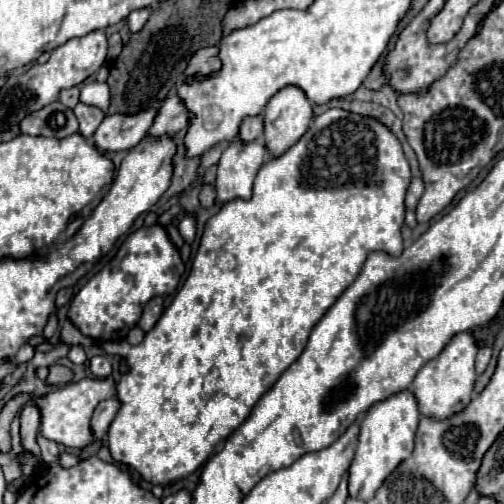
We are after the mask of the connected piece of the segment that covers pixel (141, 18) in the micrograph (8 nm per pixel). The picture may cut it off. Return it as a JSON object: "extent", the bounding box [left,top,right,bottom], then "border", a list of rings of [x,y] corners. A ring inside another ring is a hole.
{"extent":[126,9,150,33],"border":[[[138,9],[138,11],[130,13],[130,15],[126,17],[126,21],[128,21],[128,25],[130,25],[130,31],[132,31],[132,33],[140,31],[142,25],[148,21],[148,15],[150,15],[150,13],[148,13],[146,9]]]}

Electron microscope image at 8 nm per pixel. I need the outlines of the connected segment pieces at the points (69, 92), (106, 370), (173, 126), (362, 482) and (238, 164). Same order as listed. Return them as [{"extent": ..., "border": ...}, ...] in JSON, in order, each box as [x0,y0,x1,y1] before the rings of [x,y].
[{"extent":[60,87,80,107],"border":[[[70,87],[70,89],[64,89],[62,93],[60,93],[60,101],[66,105],[66,107],[76,107],[78,103],[80,103],[80,99],[78,99],[78,95],[80,95],[80,89],[78,87]]]},{"extent":[90,355,112,379],"border":[[[98,355],[98,357],[92,357],[92,359],[90,359],[90,371],[92,371],[96,377],[104,379],[104,377],[110,377],[112,365],[110,365],[110,361],[108,361],[104,355]]]},{"extent":[148,93,192,135],"border":[[[170,93],[164,101],[164,105],[160,107],[156,119],[154,119],[154,125],[150,127],[148,135],[176,135],[178,131],[182,129],[188,129],[188,123],[192,119],[192,113],[186,109],[184,101],[176,95],[176,93]]]},{"extent":[350,389,420,501],"border":[[[410,389],[394,393],[378,403],[374,403],[362,423],[360,423],[360,435],[358,435],[358,447],[356,447],[356,455],[354,461],[350,465],[350,495],[358,497],[362,501],[368,501],[374,497],[374,493],[378,491],[378,487],[382,485],[382,481],[406,459],[410,457],[412,449],[414,449],[414,435],[416,435],[416,427],[420,421],[420,411],[418,411],[418,403],[416,397]]]},{"extent":[216,139,266,203],"border":[[[234,139],[218,161],[216,193],[218,201],[226,203],[232,199],[250,199],[252,185],[260,165],[266,161],[266,147],[260,139],[250,143]]]}]

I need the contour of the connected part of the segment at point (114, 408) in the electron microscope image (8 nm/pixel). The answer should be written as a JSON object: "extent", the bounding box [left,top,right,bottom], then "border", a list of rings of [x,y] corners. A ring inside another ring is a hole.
{"extent":[92,397,120,439],"border":[[[114,397],[114,399],[106,399],[106,401],[100,401],[96,411],[94,411],[94,417],[92,417],[92,433],[96,439],[102,439],[102,435],[108,431],[112,419],[116,417],[120,409],[120,401]]]}

